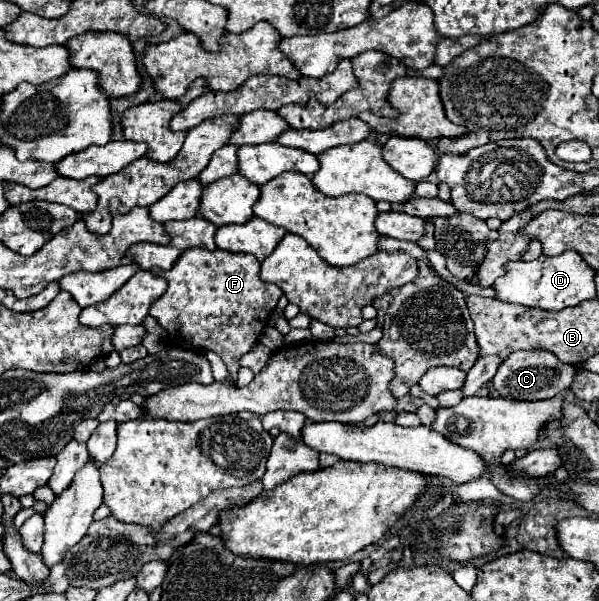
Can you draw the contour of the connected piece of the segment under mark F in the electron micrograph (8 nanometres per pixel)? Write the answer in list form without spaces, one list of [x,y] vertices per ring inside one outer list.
[[[189,249],[175,261],[173,269],[169,271],[153,269],[153,273],[165,277],[169,283],[165,295],[161,295],[149,309],[149,315],[153,315],[163,329],[167,329],[168,344],[199,353],[208,351],[219,353],[223,363],[227,365],[231,381],[235,381],[237,371],[239,371],[239,359],[259,341],[269,321],[269,315],[277,307],[277,301],[283,295],[283,291],[273,283],[261,281],[259,261],[253,255],[231,253],[231,251],[221,251],[221,249],[217,251]]]

